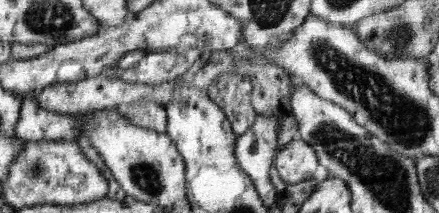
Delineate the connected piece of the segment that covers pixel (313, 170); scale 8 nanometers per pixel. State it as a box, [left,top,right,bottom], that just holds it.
[275,137,323,185]

